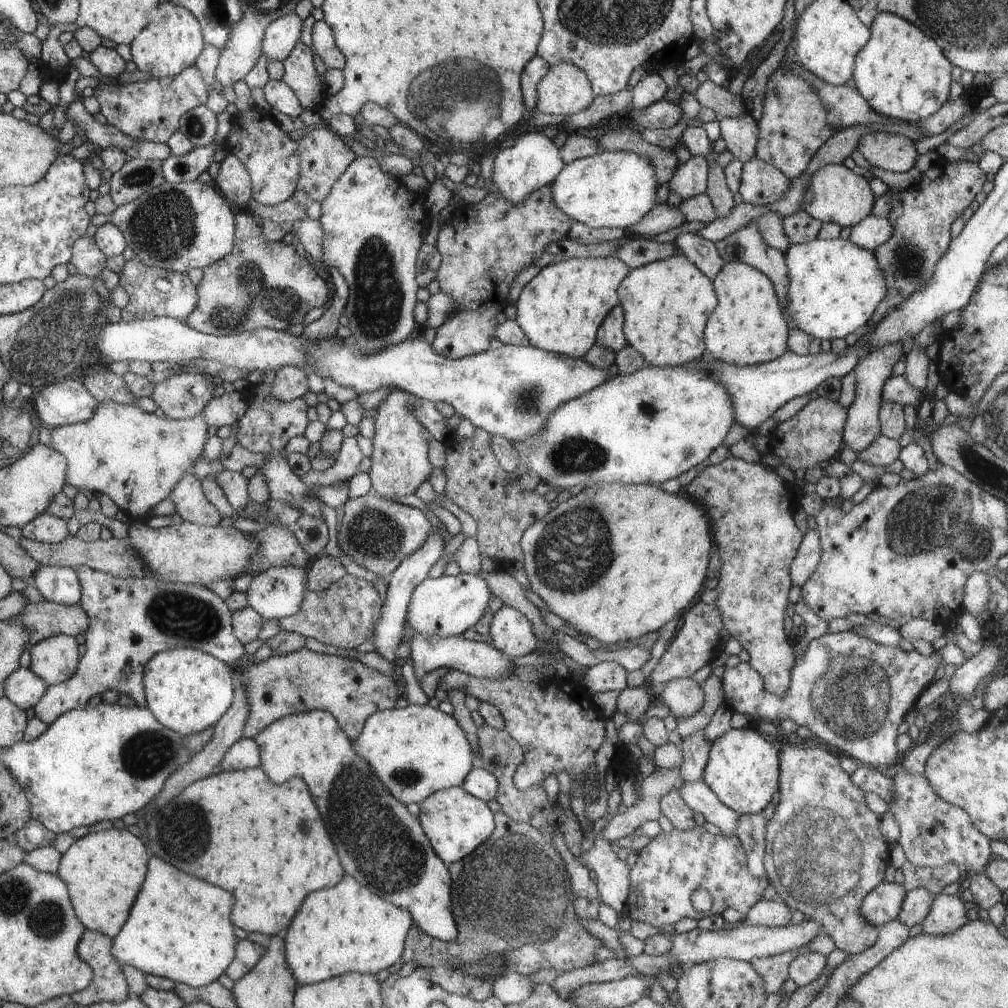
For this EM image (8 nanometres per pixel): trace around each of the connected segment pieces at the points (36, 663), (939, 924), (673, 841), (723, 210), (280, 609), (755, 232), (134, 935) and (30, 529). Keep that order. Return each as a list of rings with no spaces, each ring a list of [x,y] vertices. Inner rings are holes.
[[[58,635],[34,643],[28,648],[31,652],[30,669],[39,677],[43,677],[49,686],[63,683],[75,675],[78,670],[78,644],[72,635]]]
[[[936,895],[929,913],[921,922],[923,932],[932,936],[956,932],[969,922],[966,917],[967,908],[967,904],[959,895]]]
[[[699,825],[692,827],[689,831],[673,829],[662,831],[655,836],[631,862],[629,877],[631,883],[625,906],[626,915],[632,920],[647,922],[658,928],[672,926],[684,917],[700,920],[707,914],[722,915],[727,908],[734,908],[744,916],[759,900],[763,899],[764,890],[771,885],[767,877],[757,877],[751,873],[747,864],[746,850],[736,835],[730,837],[724,834],[713,835]],[[697,888],[706,888],[712,894],[714,902],[708,913],[698,912],[692,906],[690,897]]]
[[[714,142],[710,143],[710,146],[710,152],[705,156],[709,166],[708,186],[705,193],[710,197],[717,218],[723,219],[730,214],[735,202],[733,192],[728,188],[723,168],[717,159],[719,153],[714,151]]]
[[[309,566],[270,567],[257,575],[247,592],[247,603],[265,619],[294,616],[307,591]]]
[[[750,221],[721,241],[715,242],[716,248],[725,262],[743,261],[761,269],[774,282],[784,312],[788,312],[789,270],[785,254],[772,248],[760,234],[757,221]]]
[[[151,855],[146,880],[131,907],[130,918],[116,935],[112,956],[145,975],[164,977],[192,988],[218,981],[234,960],[234,926],[231,912],[235,895],[209,881],[172,868]]]
[[[47,512],[37,516],[21,530],[26,539],[40,543],[61,543],[70,536],[67,522]]]

